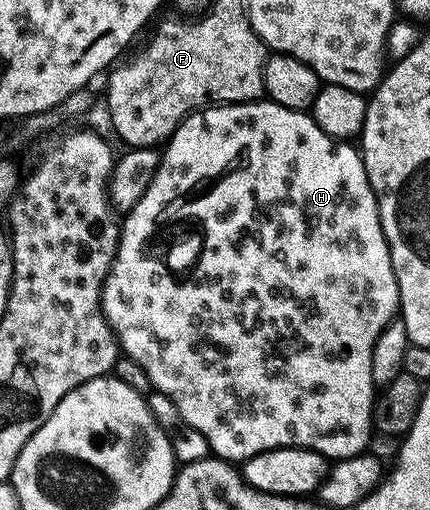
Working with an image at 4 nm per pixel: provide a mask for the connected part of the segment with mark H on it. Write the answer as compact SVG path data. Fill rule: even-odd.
M258 100L256 102L210 104L193 111L177 125L177 130L169 137L168 142L164 143L160 156L161 162L157 166L157 171L147 192L143 192L139 204L135 204L135 208L131 208L124 215L125 222L123 218L120 223L117 254L113 258L109 275L106 276L105 283L101 286L101 310L105 313L105 319L109 321L109 327L117 336L120 353L126 358L135 360L135 364L139 364L139 368L143 368L143 372L147 372L147 380L151 380L153 390L167 396L171 400L171 404L175 404L175 408L179 408L179 416L183 416L183 420L187 420L187 424L191 424L191 428L203 432L210 451L216 457L224 458L227 462L243 464L251 456L259 456L259 452L287 448L288 446L301 446L305 450L314 450L330 460L355 458L366 453L368 446L365 445L368 444L369 437L374 437L375 434L373 425L375 387L371 376L371 352L375 352L375 340L379 340L383 328L387 328L387 324L398 317L401 301L399 300L399 284L395 280L395 268L391 264L391 252L387 240L383 236L383 228L379 220L377 197L367 180L367 168L365 161L361 159L360 149L348 141L327 136L327 132L323 132L323 128L319 128L319 124L315 124L312 113L283 108L268 100Z

